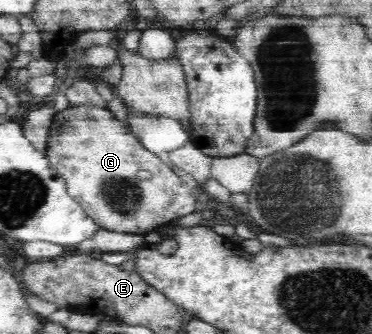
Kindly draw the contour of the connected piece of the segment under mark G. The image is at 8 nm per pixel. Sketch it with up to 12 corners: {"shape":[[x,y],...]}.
{"shape":[[105,105],[55,112],[45,156],[100,228],[196,208]]}

